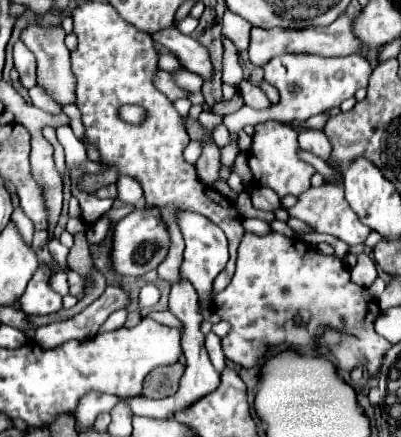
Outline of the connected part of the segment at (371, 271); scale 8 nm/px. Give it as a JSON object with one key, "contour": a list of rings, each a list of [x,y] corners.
{"contour":[[[358,253],[356,257],[358,257],[356,265],[350,269],[352,281],[354,281],[356,285],[368,287],[368,285],[372,285],[372,281],[378,277],[378,273],[376,273],[376,263],[374,263],[366,253]]]}

